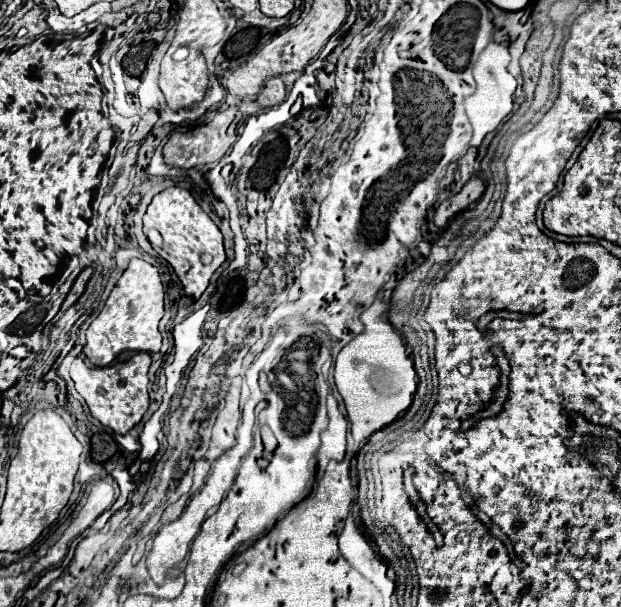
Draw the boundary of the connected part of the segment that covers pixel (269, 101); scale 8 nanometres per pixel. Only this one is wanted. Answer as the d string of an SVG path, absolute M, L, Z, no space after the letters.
M273 76L265 82L265 86L263 86L263 90L261 90L261 94L257 96L255 102L263 110L263 108L271 108L275 104L281 104L283 98L285 98L285 84L279 76Z

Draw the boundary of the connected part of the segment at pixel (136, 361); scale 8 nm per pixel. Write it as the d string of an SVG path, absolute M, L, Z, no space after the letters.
M137 352L129 360L115 362L105 368L91 366L79 358L71 364L71 378L75 382L77 392L87 402L91 416L97 418L101 424L113 428L117 434L127 434L149 408L149 366L151 354L147 352Z

